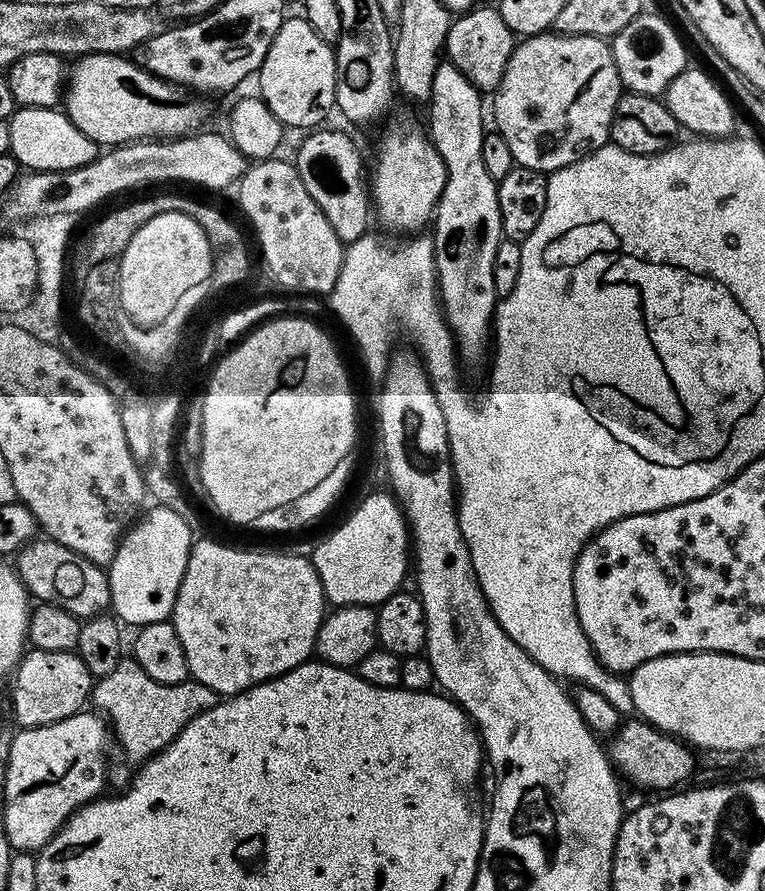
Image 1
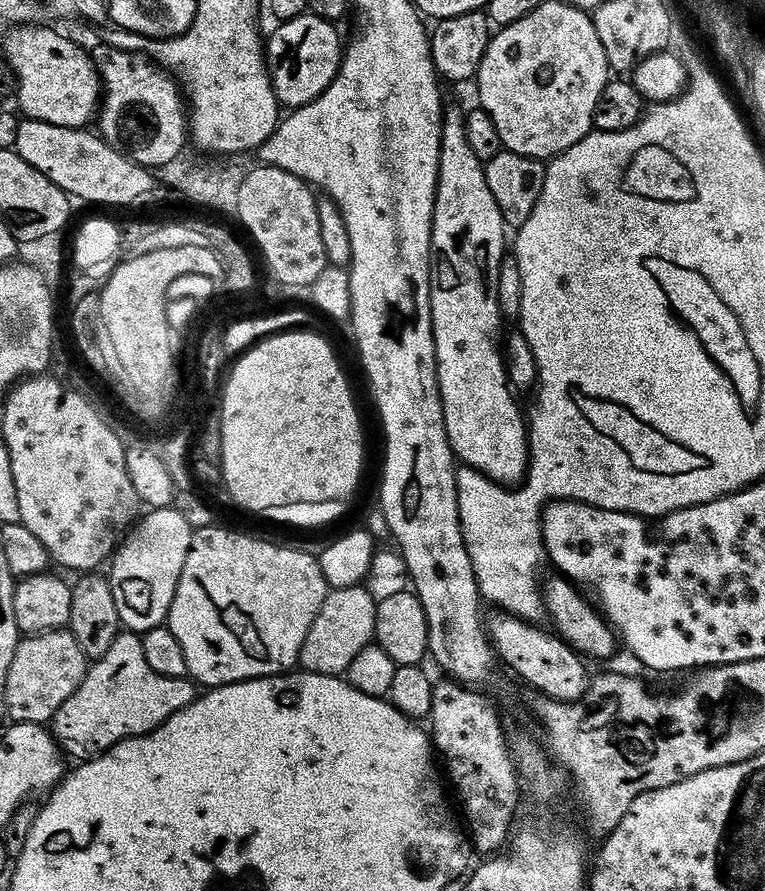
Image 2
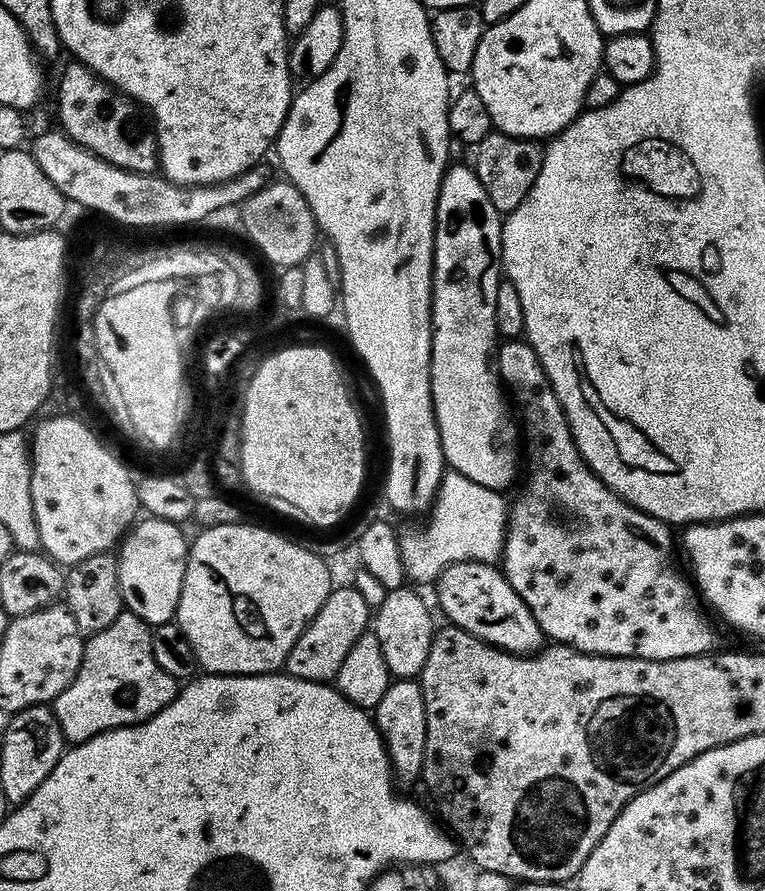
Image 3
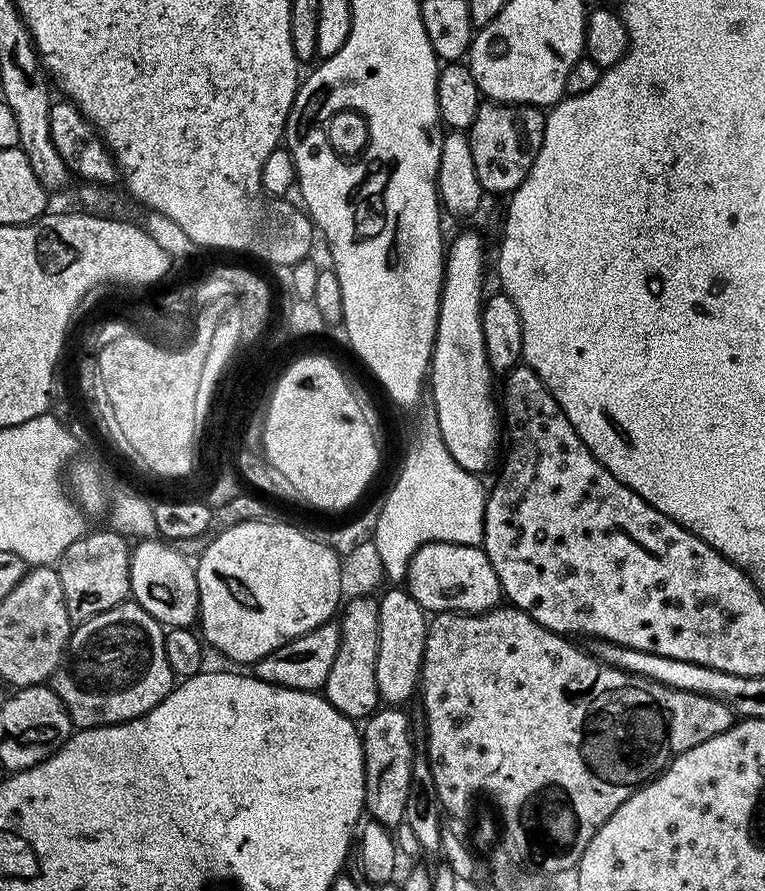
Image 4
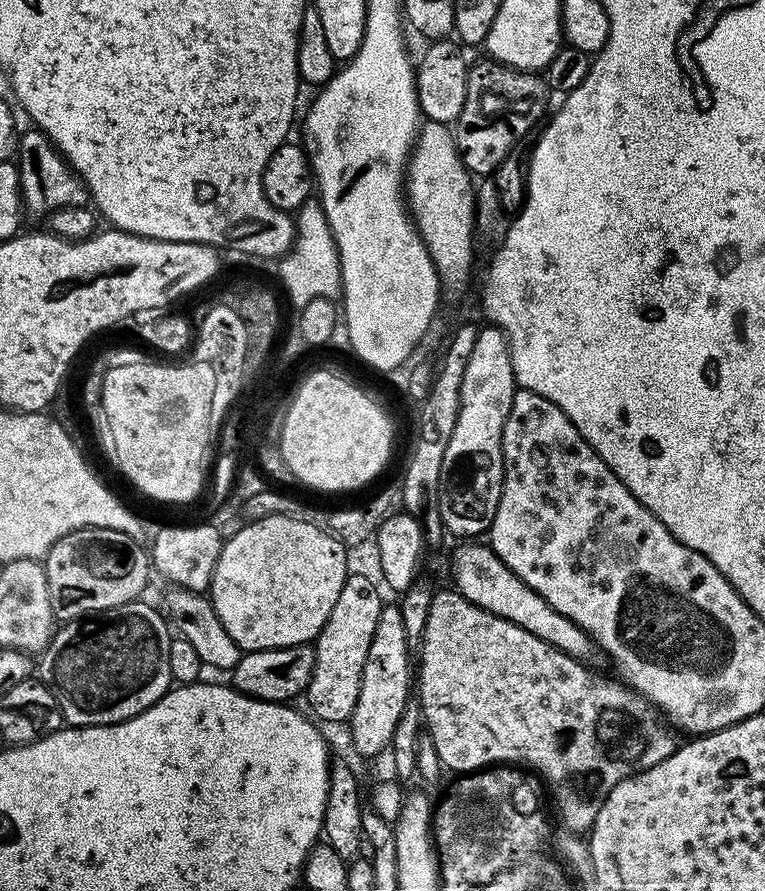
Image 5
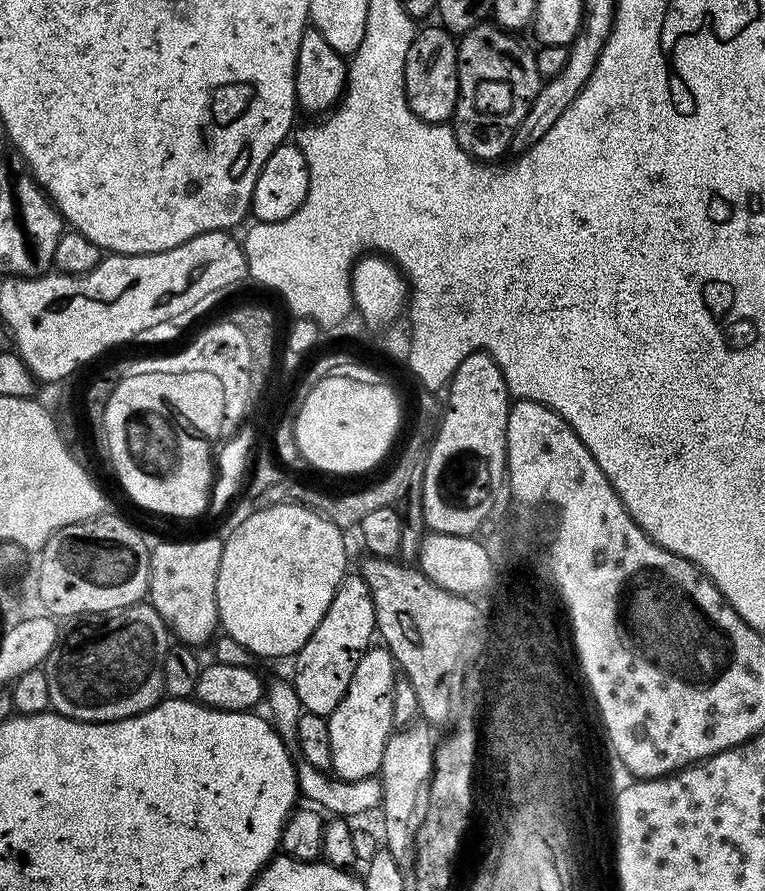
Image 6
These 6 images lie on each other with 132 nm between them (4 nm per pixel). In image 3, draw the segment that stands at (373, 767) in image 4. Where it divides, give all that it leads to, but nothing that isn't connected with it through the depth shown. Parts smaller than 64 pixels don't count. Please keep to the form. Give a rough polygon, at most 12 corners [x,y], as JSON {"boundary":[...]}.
{"boundary":[[393,679],[374,710],[397,785],[421,779],[426,702]]}

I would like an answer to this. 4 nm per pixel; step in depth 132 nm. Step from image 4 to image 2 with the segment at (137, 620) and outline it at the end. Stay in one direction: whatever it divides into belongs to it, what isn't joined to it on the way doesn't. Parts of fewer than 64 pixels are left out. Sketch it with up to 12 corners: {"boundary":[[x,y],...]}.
{"boundary":[[121,630],[58,706],[50,731],[76,762],[146,736],[197,695]]}

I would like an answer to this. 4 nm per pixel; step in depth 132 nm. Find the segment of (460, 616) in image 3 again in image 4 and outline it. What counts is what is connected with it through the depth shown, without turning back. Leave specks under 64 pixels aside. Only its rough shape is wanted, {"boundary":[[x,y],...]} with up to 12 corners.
{"boundary":[[423,544],[406,590],[429,614],[503,599],[483,547]]}

